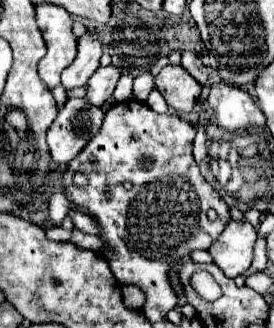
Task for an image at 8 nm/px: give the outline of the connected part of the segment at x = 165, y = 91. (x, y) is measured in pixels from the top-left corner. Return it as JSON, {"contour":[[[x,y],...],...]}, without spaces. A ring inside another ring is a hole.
{"contour":[[[166,66],[154,78],[156,88],[166,98],[168,106],[180,114],[190,114],[202,94],[202,86],[182,70],[182,66]]]}

